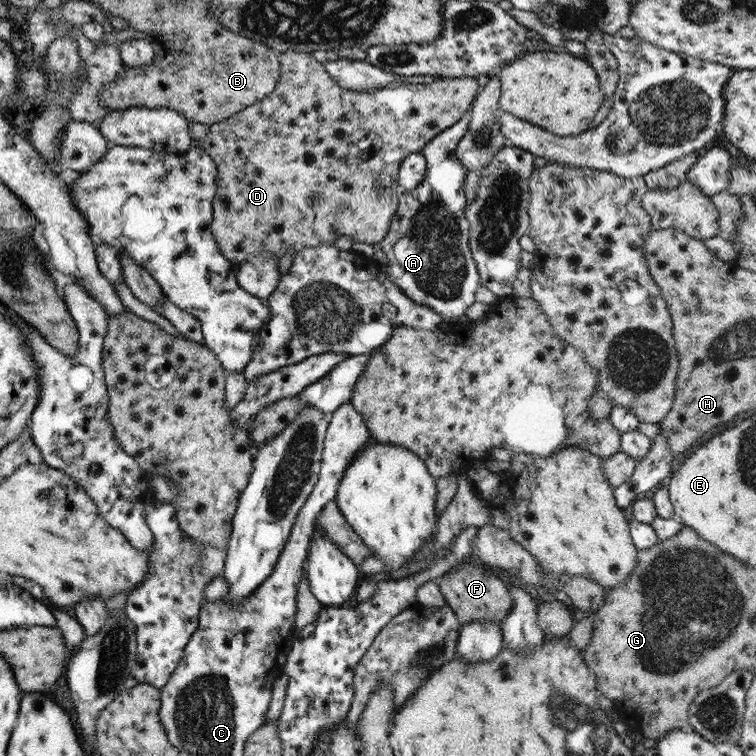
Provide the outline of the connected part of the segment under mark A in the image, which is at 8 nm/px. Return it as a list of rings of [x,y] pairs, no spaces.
[[[467,116],[461,117],[459,121],[434,136],[420,148],[426,172],[413,190],[400,189],[397,208],[391,216],[389,230],[379,243],[387,260],[384,269],[387,280],[397,285],[397,288],[400,288],[401,292],[415,304],[431,308],[440,317],[448,318],[462,316],[467,307],[474,303],[475,292],[480,286],[477,269],[468,247],[469,224],[464,216],[468,200],[462,188],[467,170],[455,156],[455,147],[465,134],[467,124]]]

